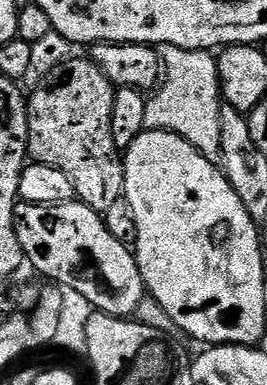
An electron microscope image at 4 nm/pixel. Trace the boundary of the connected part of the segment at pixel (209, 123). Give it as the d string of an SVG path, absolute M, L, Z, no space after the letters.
M172 45L161 49L161 80L148 100L145 111L145 130L160 129L185 139L205 159L218 162L221 155L221 100L219 63L210 52L201 49L182 49Z

